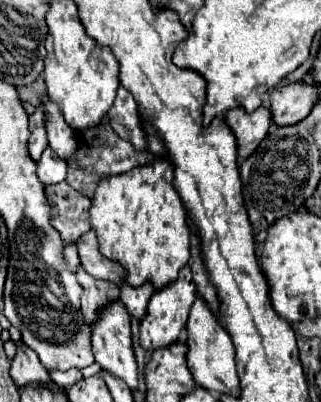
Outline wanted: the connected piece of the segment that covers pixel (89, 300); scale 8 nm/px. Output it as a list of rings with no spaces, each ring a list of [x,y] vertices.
[[[83,268],[77,270],[77,282],[83,288],[81,294],[81,314],[85,324],[91,328],[97,320],[97,314],[111,302],[119,300],[119,286],[105,280],[93,280]]]

